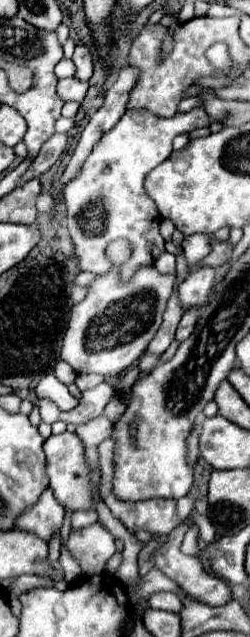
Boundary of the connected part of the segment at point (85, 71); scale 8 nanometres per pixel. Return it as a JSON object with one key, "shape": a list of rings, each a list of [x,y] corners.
{"shape":[[[77,42],[75,46],[75,54],[73,54],[73,62],[77,66],[75,76],[79,80],[89,80],[93,74],[93,52],[87,48],[87,44]]]}

